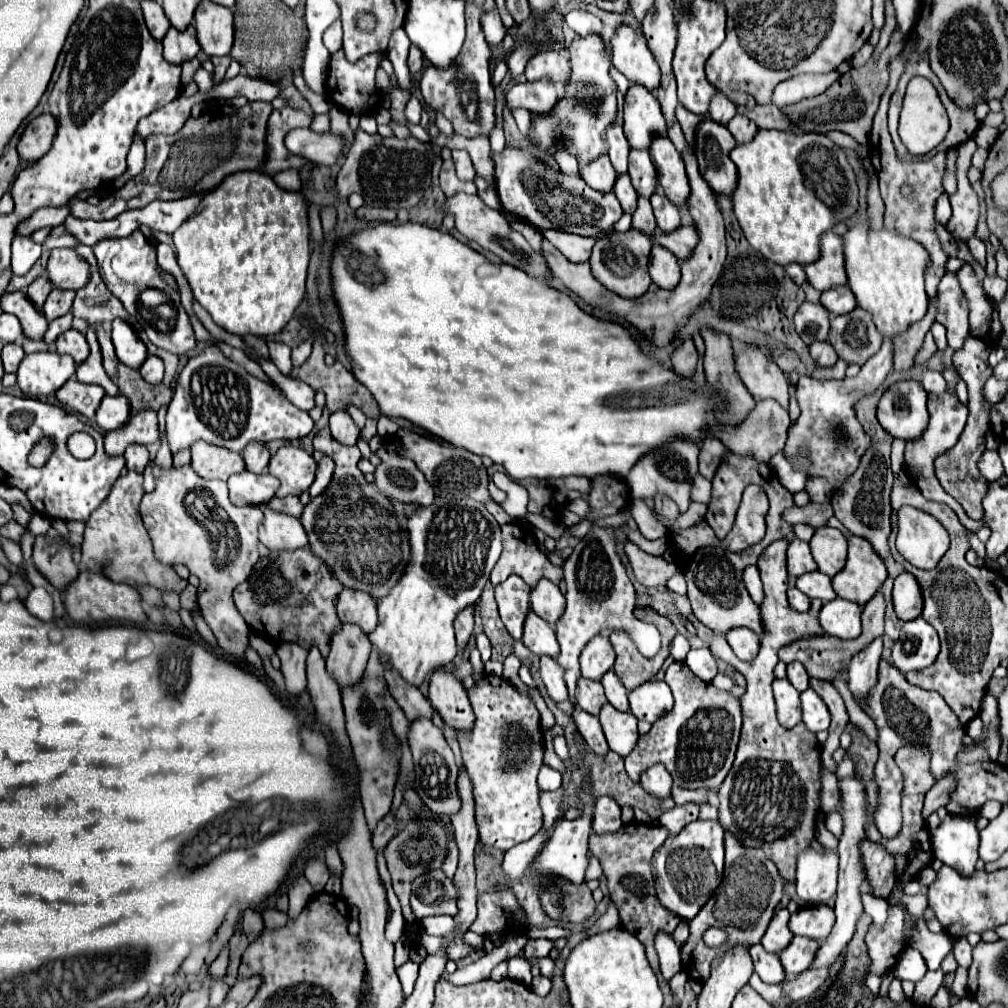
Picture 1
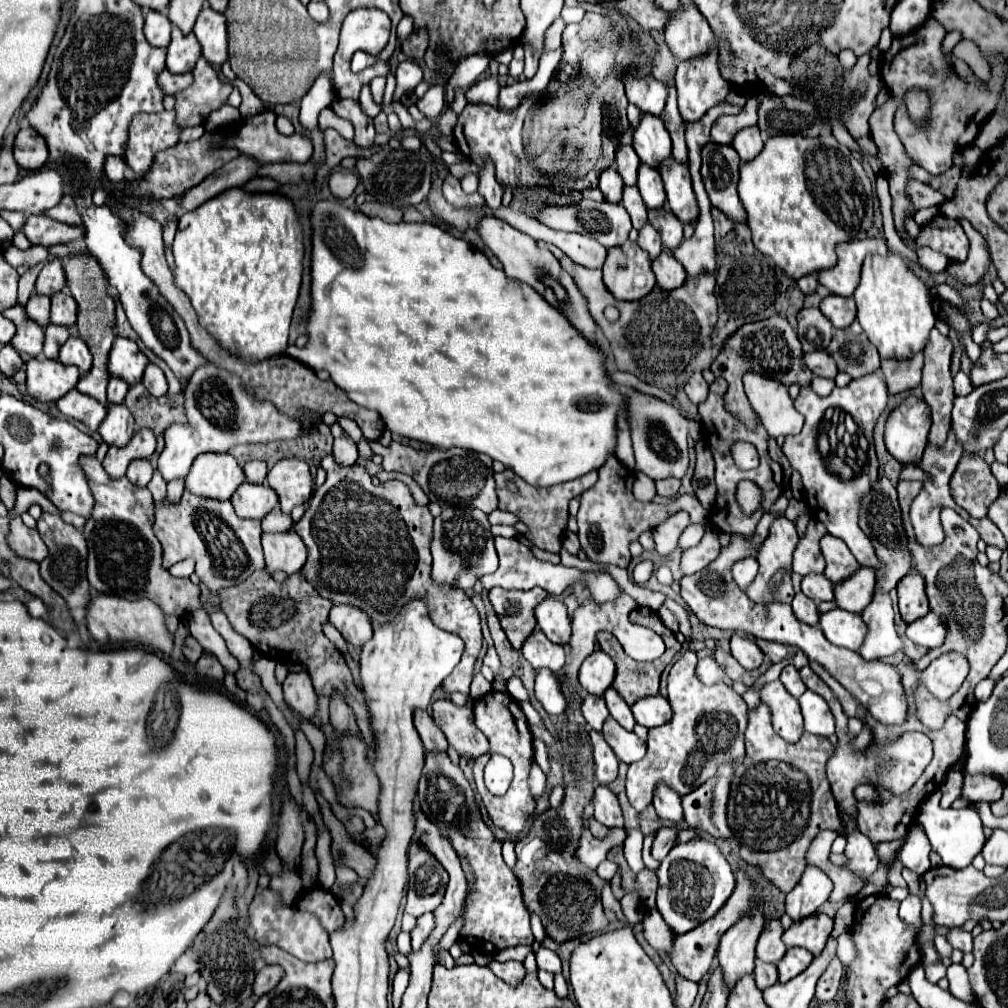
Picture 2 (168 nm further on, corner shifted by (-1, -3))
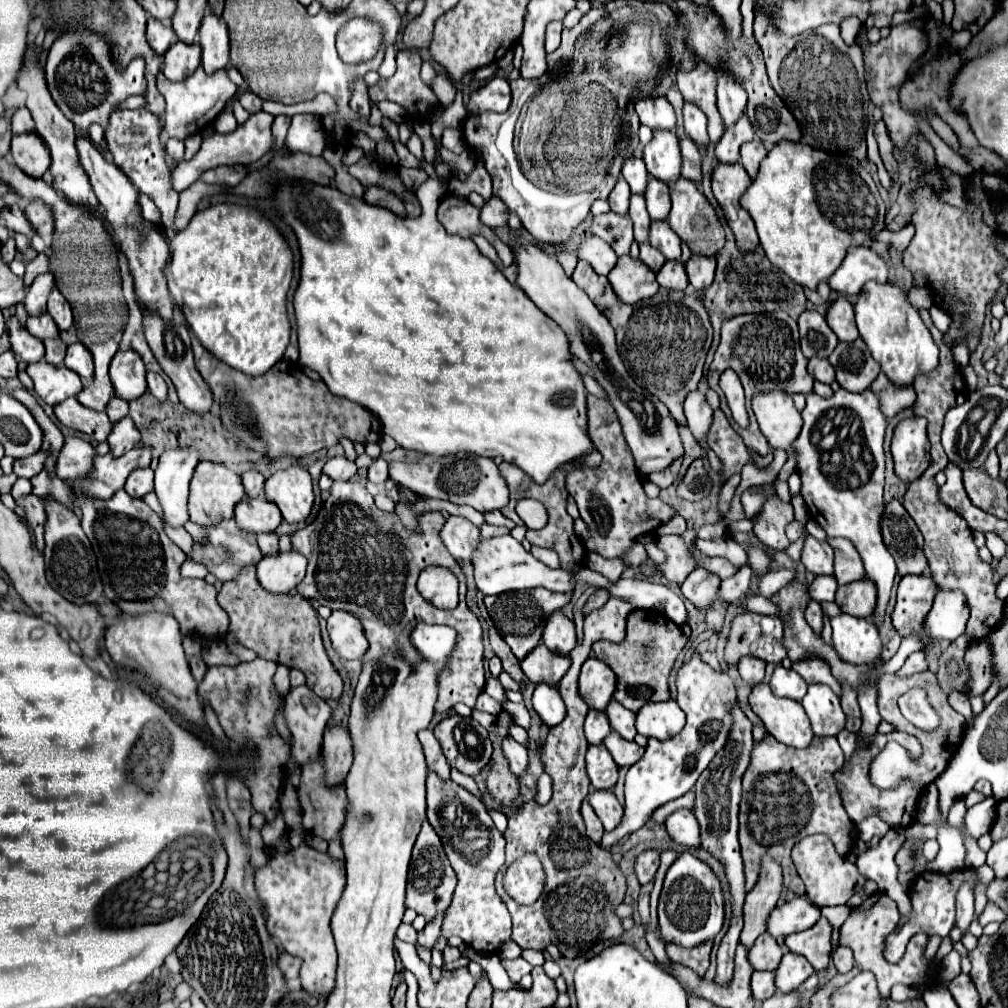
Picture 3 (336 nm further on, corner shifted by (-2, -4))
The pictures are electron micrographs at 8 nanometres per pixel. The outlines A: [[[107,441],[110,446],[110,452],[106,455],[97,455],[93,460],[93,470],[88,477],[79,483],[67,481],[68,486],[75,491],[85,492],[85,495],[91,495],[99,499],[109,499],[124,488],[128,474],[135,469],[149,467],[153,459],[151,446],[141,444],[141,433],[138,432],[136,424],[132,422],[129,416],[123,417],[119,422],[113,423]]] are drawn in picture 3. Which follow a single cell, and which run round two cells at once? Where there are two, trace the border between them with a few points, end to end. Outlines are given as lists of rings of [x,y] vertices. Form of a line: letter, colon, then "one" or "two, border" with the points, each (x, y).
A: two, border (140, 444), (119, 456), (115, 456), (111, 452), (109, 453)

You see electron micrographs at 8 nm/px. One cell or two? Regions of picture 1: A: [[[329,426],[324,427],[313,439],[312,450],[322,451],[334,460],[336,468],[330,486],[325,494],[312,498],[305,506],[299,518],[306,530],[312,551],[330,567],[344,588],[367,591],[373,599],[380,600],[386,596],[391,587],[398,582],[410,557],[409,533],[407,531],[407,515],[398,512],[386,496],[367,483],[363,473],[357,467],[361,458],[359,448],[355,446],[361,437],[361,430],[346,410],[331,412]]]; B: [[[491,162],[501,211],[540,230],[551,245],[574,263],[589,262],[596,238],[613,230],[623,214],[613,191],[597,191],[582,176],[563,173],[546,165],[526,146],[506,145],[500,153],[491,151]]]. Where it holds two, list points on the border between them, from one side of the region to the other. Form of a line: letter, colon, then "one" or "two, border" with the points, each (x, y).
A: two, border (329, 426), (330, 433), (339, 442), (354, 445)
B: two, border (542, 232), (545, 229), (553, 228), (595, 238)

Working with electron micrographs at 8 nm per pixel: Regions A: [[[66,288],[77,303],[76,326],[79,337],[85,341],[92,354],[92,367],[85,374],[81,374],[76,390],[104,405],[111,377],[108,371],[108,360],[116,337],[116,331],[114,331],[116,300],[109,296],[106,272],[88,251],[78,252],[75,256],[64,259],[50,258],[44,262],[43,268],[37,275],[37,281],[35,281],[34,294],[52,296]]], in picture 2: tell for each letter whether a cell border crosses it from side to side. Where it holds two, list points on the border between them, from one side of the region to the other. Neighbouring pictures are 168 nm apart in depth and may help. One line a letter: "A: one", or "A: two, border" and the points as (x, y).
A: two, border (62, 259), (65, 285), (67, 287)

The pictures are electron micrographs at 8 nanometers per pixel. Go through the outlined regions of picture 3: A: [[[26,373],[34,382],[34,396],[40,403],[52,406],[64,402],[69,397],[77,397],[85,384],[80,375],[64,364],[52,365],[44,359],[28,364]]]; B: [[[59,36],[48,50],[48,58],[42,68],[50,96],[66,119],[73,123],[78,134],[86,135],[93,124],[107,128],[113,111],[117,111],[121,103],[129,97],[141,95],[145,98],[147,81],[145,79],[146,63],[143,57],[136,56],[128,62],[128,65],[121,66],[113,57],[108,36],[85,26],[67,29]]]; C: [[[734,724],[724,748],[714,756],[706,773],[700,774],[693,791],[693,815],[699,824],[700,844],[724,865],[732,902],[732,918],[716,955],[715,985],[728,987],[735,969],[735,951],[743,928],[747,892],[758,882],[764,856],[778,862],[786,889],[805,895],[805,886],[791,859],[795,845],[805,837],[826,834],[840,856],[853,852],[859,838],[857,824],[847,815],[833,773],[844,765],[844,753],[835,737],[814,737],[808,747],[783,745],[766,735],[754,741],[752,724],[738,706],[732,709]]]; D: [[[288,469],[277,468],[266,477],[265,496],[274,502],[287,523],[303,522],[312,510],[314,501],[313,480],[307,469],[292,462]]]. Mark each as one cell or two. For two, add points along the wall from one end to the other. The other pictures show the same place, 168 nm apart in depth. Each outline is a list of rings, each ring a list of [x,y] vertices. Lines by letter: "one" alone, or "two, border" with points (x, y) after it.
A: one
B: one
C: two, border (754, 741), (750, 760), (741, 778), (737, 812), (738, 842), (746, 892)
D: one

